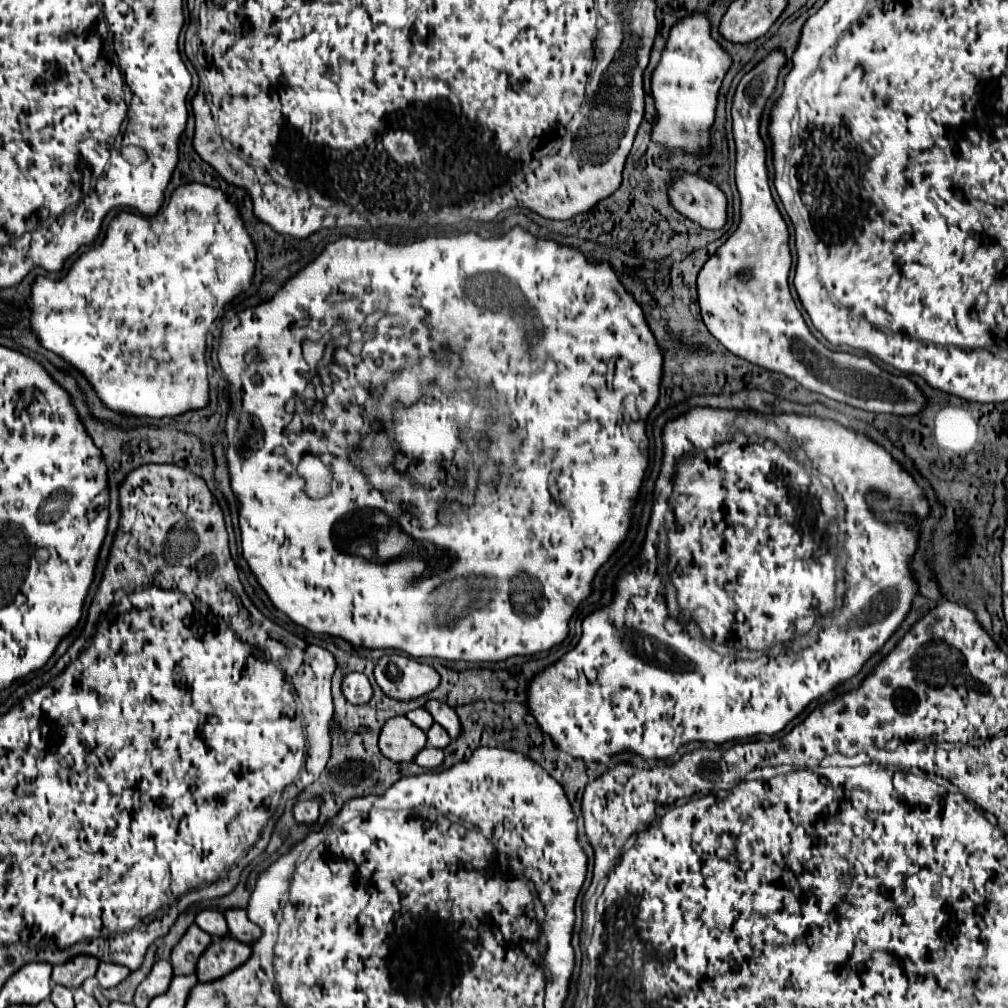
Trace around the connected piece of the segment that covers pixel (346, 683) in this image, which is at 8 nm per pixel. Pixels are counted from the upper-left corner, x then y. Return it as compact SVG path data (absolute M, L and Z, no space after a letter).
M349 673L341 683L341 691L349 703L365 703L371 697L371 683L363 673Z

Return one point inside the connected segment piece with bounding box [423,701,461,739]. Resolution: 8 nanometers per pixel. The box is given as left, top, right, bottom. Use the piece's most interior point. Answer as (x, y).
(441, 712)

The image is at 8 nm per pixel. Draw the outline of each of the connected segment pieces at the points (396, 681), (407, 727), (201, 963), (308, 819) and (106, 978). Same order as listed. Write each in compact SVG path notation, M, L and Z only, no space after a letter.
M397 653L383 655L377 661L373 675L387 697L401 701L421 697L439 685L435 669Z
M407 717L389 719L379 735L379 749L391 761L413 761L413 757L427 745L427 737Z
M225 935L209 943L205 953L197 961L195 975L201 983L213 981L245 963L245 959L249 959L249 945Z
M297 801L293 807L293 815L299 823L311 825L319 817L319 805L317 805L317 801Z
M101 961L99 969L97 969L97 979L99 979L99 983L103 987L115 987L127 975L129 975L129 969L125 969L123 965L117 965L117 963L105 963L105 961Z

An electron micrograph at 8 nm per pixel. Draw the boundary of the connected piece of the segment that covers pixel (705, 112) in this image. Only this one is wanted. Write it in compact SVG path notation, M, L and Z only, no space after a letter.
M705 13L681 19L669 35L667 47L653 71L653 97L657 107L657 125L653 141L661 141L667 151L677 147L689 153L705 153L709 147L709 127L715 119L715 105L721 81L731 65L729 55L711 39L711 27Z

